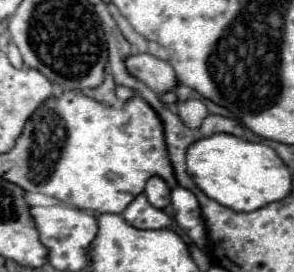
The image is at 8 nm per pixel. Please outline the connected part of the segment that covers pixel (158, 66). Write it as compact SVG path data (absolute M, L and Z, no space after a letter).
M148 52L130 54L128 58L124 58L124 66L134 78L144 82L156 94L164 94L164 92L172 90L178 82L176 72L172 70L172 66L164 60L148 54Z

